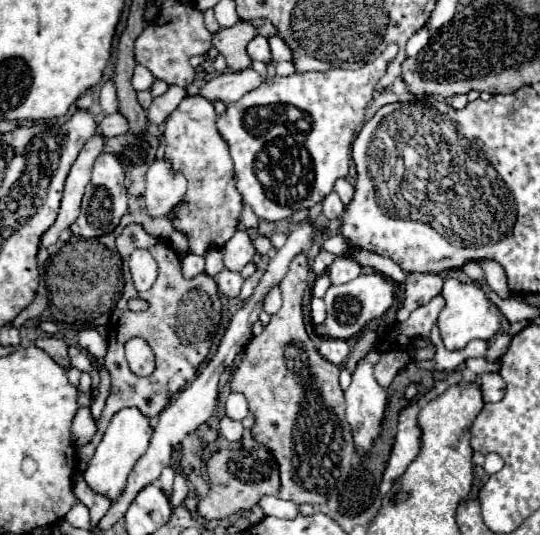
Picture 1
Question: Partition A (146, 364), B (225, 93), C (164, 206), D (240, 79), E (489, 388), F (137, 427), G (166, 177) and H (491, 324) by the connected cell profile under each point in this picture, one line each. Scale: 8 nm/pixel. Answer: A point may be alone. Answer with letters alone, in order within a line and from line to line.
A
B D
C G
E
F
H

